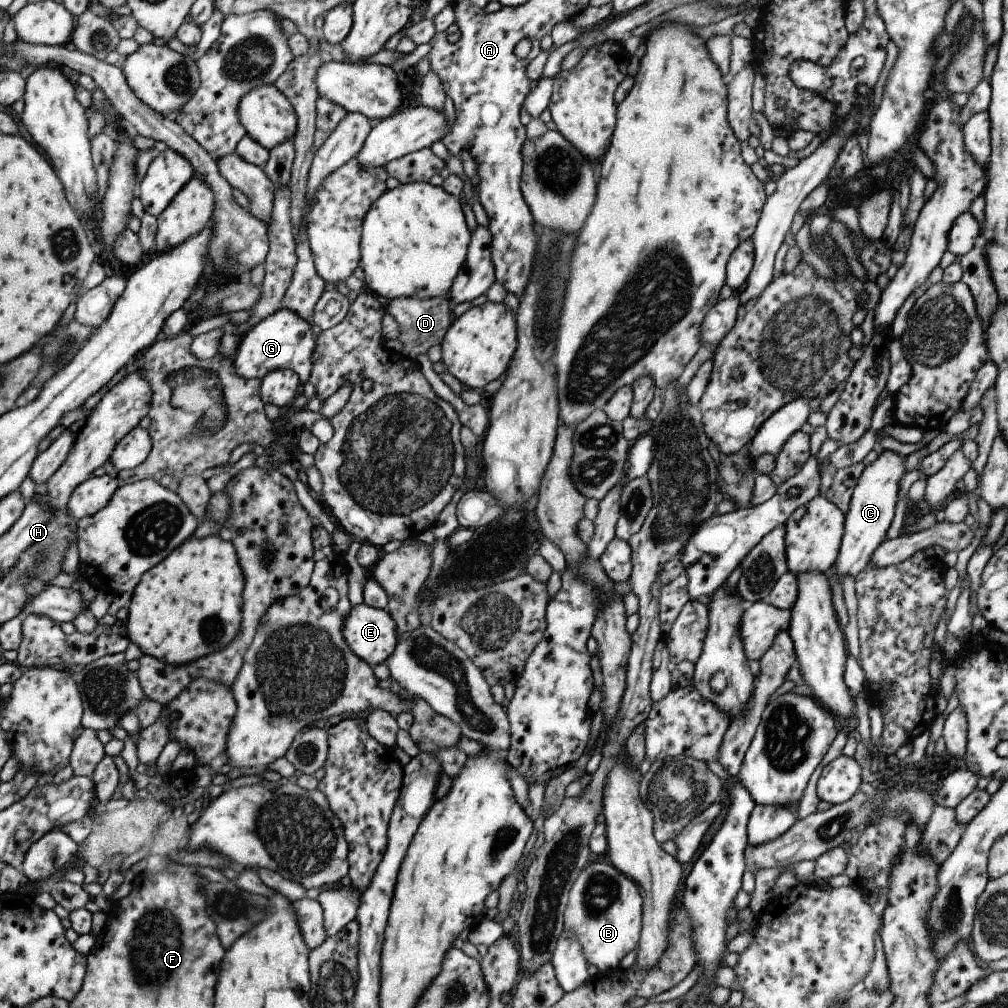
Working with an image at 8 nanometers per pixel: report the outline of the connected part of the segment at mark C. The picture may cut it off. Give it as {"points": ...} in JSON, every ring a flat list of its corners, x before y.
{"points":[[881,449,876,460,864,467,851,496,848,512,845,514,845,531,839,555,835,560,834,572,840,580,846,574,856,576,868,568,872,553,884,542,886,531,892,524,894,510,899,498,898,486,900,479,906,471,906,457,900,456,898,452]]}

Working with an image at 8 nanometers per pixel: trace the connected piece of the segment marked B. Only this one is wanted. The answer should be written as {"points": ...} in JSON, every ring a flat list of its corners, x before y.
{"points":[[600,862,589,863,584,867,571,888,569,901,563,914,564,927,577,934,587,962,594,964,602,973,618,966,620,960,639,944,642,930,643,897,638,888,638,884,614,865]]}

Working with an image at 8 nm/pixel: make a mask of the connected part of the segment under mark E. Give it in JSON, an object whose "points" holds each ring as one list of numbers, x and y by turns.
{"points":[[366,603,350,611,343,633,352,652,373,668,386,662,398,644,399,634,392,615]]}

